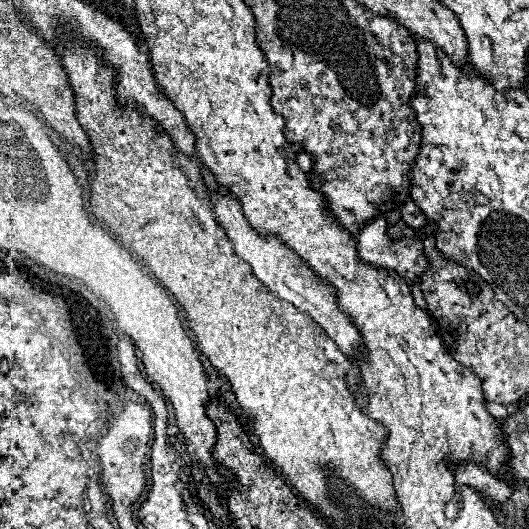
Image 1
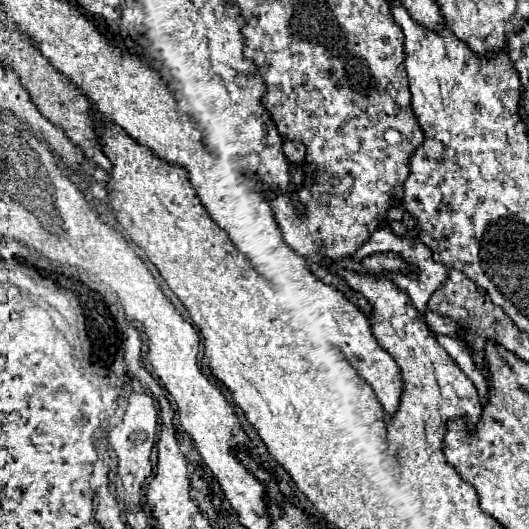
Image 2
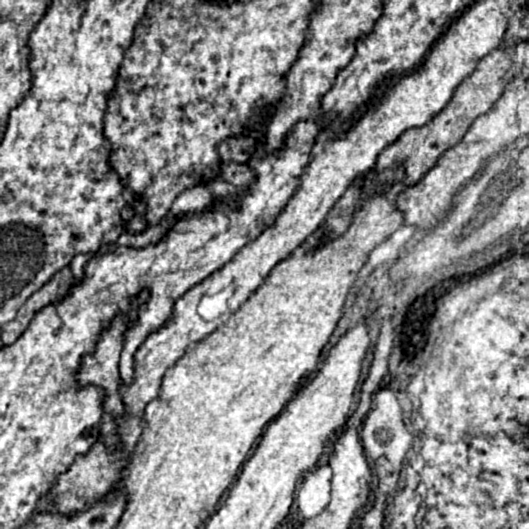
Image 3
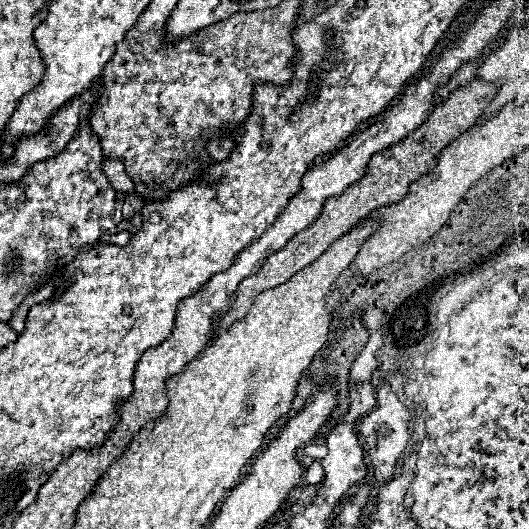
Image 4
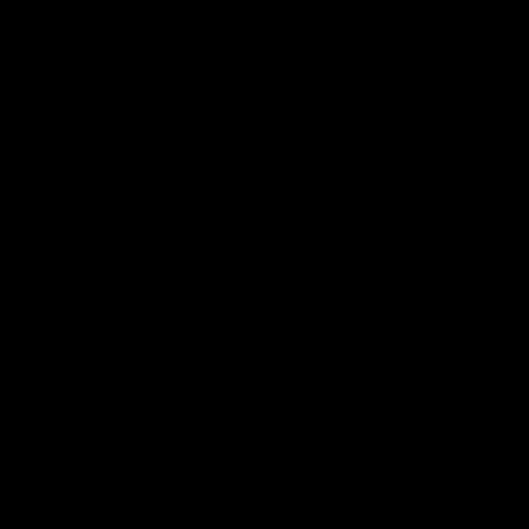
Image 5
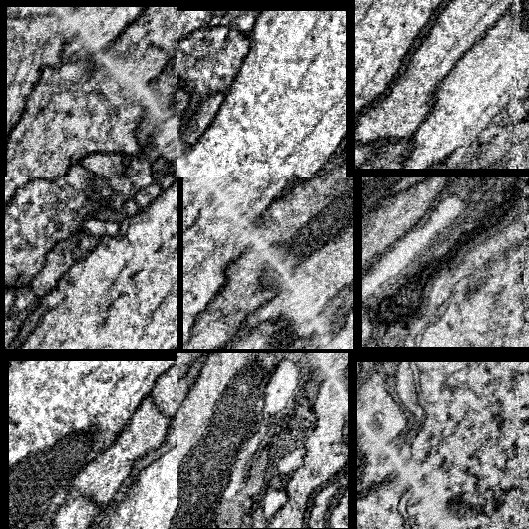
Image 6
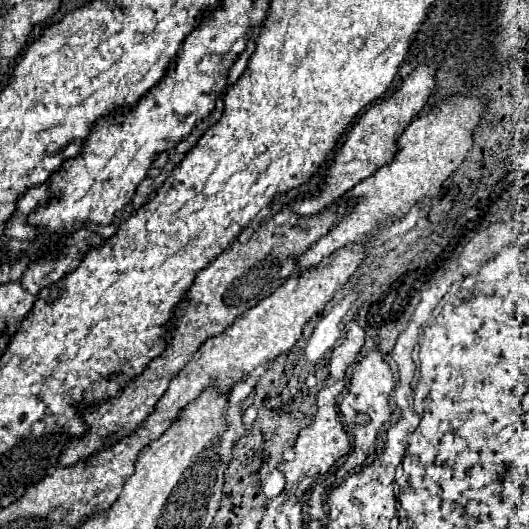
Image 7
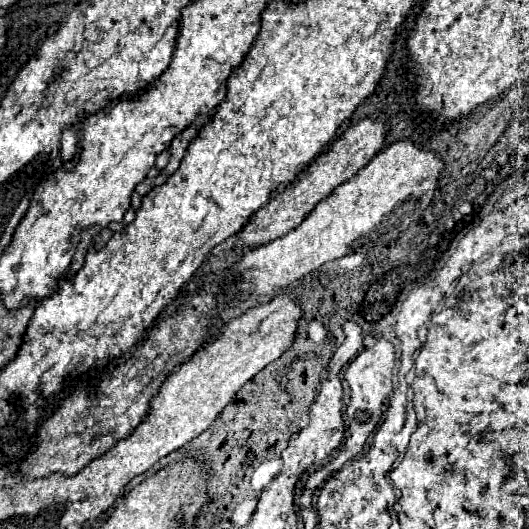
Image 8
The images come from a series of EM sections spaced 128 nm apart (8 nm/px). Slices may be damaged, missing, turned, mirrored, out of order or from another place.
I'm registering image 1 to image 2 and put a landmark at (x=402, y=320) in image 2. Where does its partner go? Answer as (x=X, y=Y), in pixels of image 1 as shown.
(x=400, y=316)

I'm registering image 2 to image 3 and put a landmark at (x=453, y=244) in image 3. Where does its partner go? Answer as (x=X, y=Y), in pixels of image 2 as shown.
(x=73, y=240)

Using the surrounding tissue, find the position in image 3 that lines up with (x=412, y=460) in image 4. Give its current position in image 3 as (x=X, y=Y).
(x=412, y=460)

